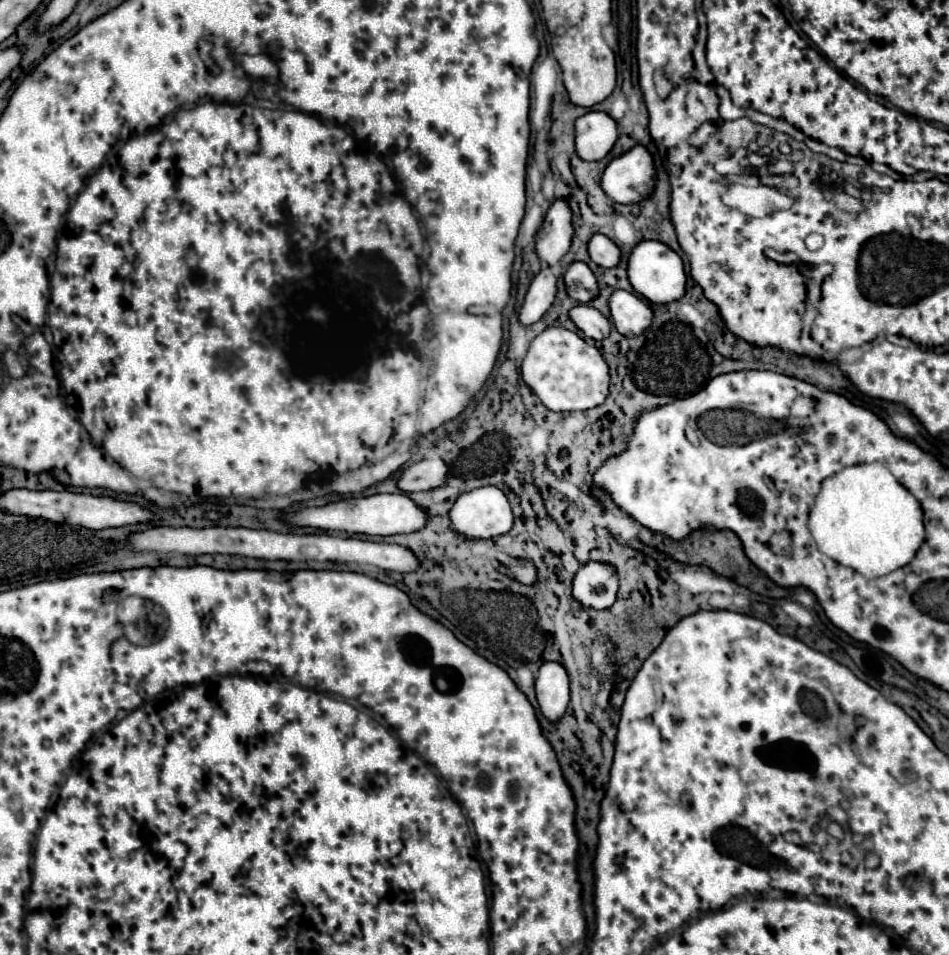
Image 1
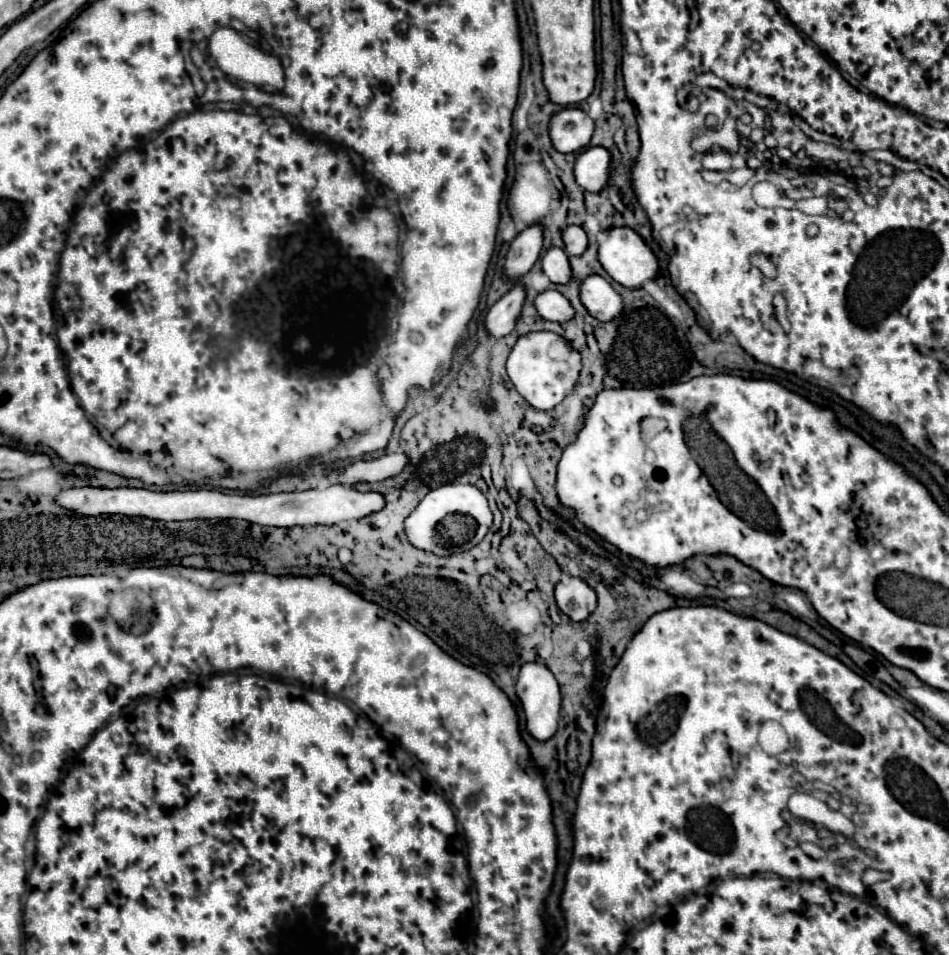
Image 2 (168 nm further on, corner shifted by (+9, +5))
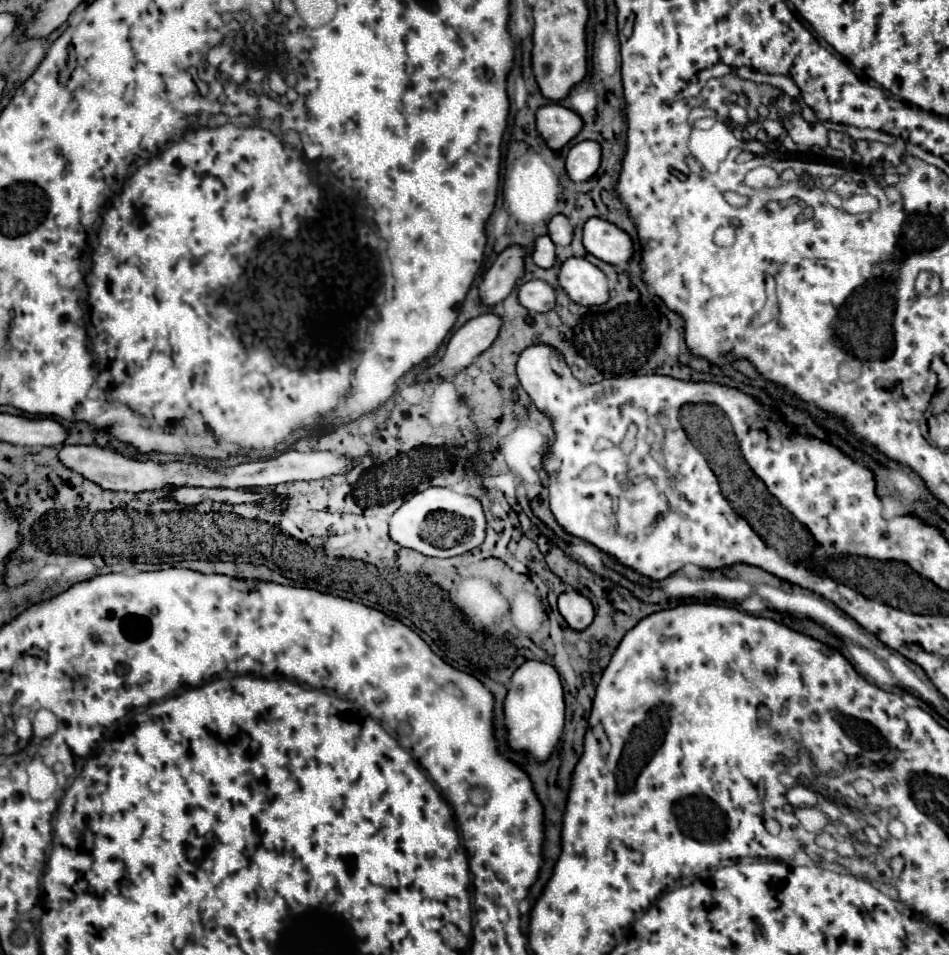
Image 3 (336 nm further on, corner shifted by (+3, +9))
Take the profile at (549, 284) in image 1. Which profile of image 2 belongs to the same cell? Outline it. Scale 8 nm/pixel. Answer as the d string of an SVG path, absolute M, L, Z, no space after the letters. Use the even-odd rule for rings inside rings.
M516 284L506 296L502 296L486 314L484 318L484 330L492 338L502 338L514 330L514 324L518 320L518 314L522 310L524 302L524 288L522 284Z

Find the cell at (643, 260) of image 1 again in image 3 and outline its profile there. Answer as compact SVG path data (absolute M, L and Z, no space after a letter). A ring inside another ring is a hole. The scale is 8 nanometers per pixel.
M590 218L584 224L582 242L592 256L608 264L628 264L634 258L630 234L602 218Z

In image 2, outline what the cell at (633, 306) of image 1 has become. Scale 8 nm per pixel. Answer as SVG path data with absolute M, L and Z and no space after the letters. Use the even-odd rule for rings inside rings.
M598 274L586 276L580 282L578 292L580 292L580 300L586 306L588 314L600 322L608 322L622 312L620 294L610 286L608 280L604 280Z

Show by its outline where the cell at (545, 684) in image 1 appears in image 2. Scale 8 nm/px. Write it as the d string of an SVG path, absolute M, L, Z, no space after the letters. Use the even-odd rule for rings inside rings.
M538 662L524 664L516 678L516 696L524 708L528 734L536 738L538 742L550 740L558 730L558 718L560 718L560 690L558 690L558 682L554 674Z

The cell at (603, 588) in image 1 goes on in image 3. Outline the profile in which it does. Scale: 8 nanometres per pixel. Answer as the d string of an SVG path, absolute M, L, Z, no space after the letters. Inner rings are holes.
M568 590L558 596L558 610L574 630L584 630L594 620L592 602L576 590Z

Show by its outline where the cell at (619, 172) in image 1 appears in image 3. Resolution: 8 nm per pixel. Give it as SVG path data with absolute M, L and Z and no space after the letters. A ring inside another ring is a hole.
M586 140L570 148L566 158L566 170L574 182L586 182L598 172L600 162L602 162L602 146L598 142Z

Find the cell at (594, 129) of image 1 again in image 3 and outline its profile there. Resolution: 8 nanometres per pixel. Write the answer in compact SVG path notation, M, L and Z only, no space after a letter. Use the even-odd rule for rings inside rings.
M548 104L536 112L536 126L552 150L560 150L578 136L584 122L582 118L562 104Z

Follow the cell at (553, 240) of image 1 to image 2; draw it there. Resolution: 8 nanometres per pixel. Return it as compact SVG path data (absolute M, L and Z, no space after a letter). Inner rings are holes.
M534 224L524 232L520 232L510 244L508 254L504 258L504 268L502 268L504 278L516 280L524 276L540 258L540 252L542 252L542 226Z

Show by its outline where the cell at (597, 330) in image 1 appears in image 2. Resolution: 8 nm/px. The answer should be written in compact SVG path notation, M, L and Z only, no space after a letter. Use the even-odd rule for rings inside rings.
M544 290L534 298L536 312L544 320L554 320L554 322L566 322L574 316L574 308L570 302L558 292L558 290Z

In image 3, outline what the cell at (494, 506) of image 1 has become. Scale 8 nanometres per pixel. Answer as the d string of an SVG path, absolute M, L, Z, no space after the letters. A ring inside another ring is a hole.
M428 488L414 494L390 520L390 538L426 556L452 558L478 548L486 538L486 516L478 498L452 488Z

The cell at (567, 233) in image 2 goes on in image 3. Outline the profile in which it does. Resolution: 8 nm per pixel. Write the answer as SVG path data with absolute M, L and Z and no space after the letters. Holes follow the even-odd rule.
M558 214L548 224L548 236L554 240L556 246L568 246L574 238L574 226L566 216Z

